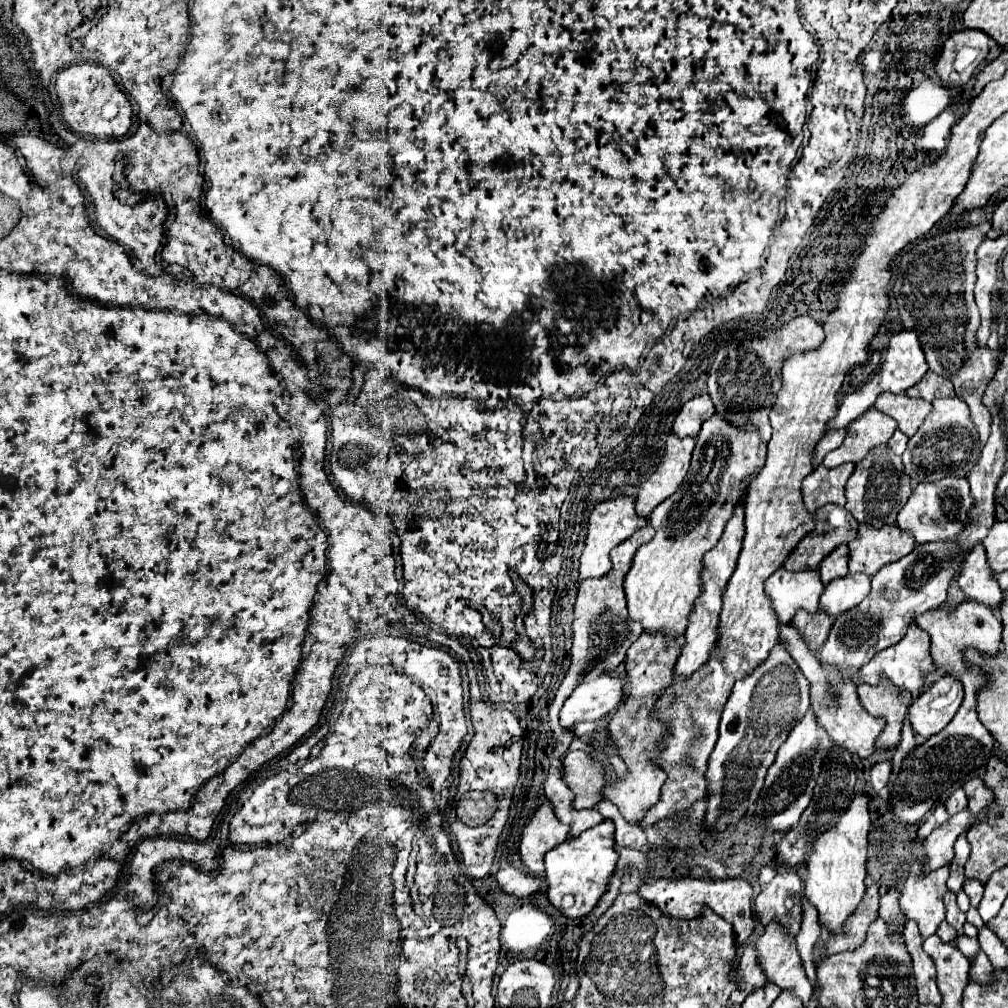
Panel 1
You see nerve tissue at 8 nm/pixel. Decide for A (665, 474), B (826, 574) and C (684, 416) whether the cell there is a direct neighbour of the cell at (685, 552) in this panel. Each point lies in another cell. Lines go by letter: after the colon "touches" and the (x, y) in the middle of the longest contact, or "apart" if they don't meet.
A: touches (679, 484)
B: apart
C: touches (702, 424)

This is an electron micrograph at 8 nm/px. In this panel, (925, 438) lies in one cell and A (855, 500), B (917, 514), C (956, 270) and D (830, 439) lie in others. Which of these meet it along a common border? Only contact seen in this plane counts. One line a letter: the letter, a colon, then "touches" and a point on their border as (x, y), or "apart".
A: touches (906, 472)
B: touches (940, 479)
C: touches (970, 418)
D: apart

